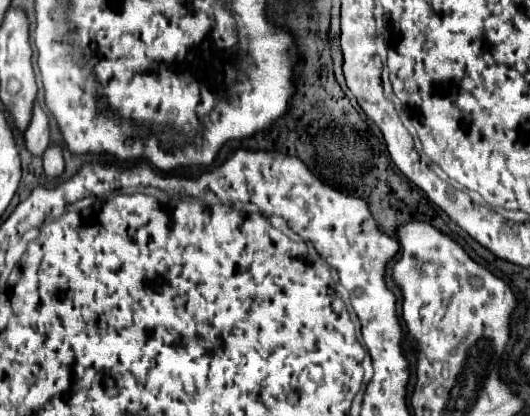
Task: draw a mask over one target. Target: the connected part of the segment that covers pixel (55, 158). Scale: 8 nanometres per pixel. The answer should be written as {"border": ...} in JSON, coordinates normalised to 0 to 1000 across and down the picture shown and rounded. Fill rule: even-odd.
{"border":[[[94,346],[83,365],[83,413],[91,423],[113,423],[121,409],[121,380],[117,380],[117,356]]]}

